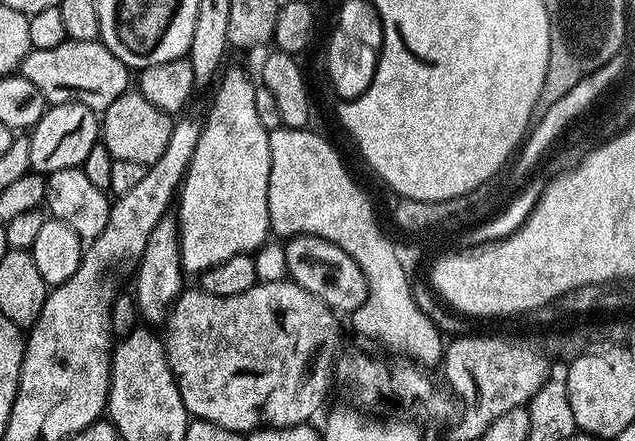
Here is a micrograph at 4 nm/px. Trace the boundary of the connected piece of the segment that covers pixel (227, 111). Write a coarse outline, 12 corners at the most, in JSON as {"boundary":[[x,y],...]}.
{"boundary":[[227,72],[175,210],[181,267],[271,236],[258,85]]}

